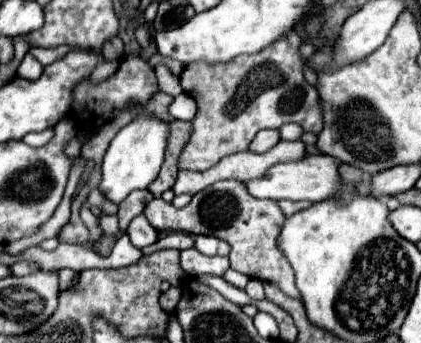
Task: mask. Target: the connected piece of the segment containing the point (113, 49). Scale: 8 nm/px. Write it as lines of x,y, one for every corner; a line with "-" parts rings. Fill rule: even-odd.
115,36
115,38
111,38
109,42
105,42
101,54
103,54
105,60
117,60
117,58
123,54
123,42
121,42
121,38

